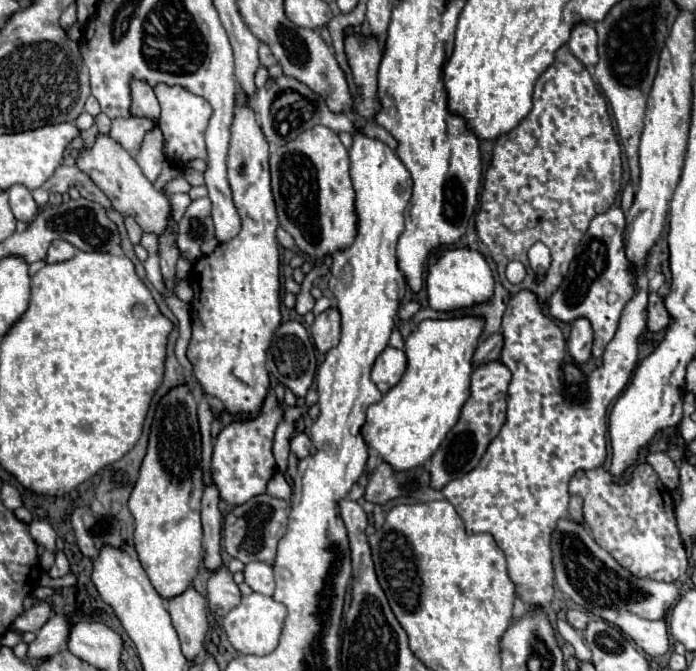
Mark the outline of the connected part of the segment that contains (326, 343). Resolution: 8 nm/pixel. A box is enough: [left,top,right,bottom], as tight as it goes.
[310,305,340,353]

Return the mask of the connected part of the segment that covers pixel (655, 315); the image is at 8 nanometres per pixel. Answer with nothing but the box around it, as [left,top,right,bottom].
[646,293,672,331]

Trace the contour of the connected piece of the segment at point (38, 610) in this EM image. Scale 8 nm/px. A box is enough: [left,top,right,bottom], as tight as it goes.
[10,601,52,631]

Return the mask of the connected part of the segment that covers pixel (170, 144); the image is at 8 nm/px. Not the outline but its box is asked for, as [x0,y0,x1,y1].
[154,83,212,163]

